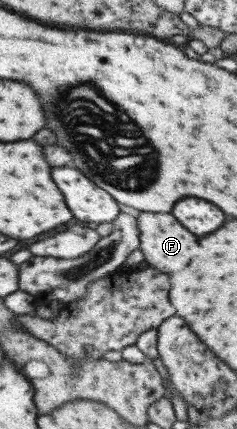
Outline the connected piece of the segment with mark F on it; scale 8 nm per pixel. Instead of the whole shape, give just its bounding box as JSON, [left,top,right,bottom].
[137,212,197,274]

